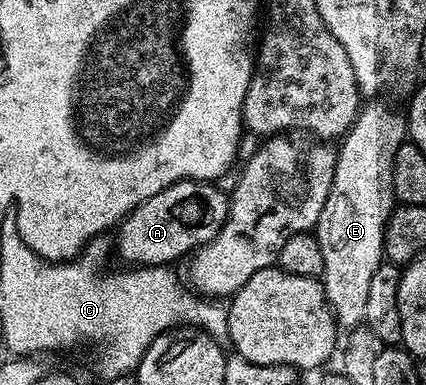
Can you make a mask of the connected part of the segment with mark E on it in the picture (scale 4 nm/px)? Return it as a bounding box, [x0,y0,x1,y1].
[314,101,408,329]

